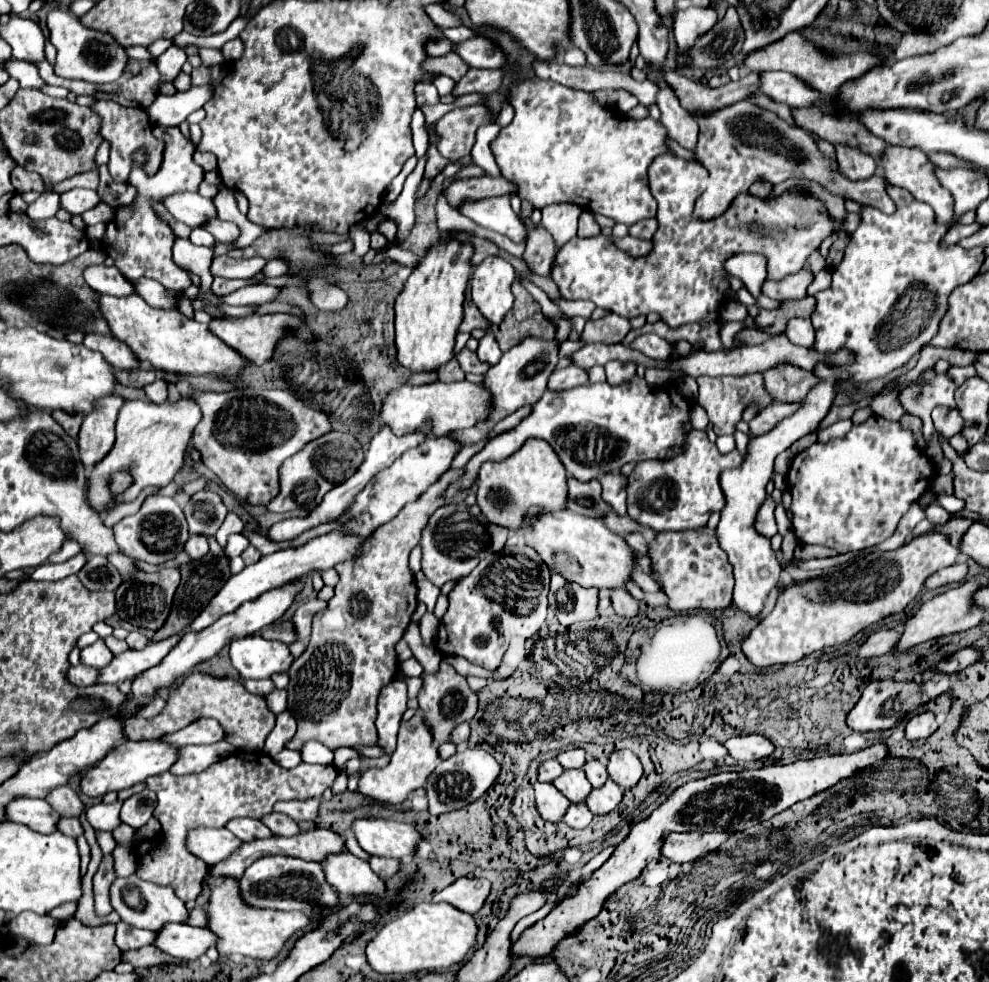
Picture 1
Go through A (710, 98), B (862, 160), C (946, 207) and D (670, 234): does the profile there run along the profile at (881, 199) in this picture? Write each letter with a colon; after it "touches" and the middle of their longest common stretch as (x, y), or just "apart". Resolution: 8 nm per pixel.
A: touches (721, 106)
B: touches (851, 179)
C: touches (883, 177)
D: touches (721, 213)

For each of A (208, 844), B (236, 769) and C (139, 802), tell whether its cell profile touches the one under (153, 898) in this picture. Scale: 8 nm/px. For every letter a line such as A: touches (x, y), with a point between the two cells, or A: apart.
A: apart
B: touches (161, 885)
C: apart

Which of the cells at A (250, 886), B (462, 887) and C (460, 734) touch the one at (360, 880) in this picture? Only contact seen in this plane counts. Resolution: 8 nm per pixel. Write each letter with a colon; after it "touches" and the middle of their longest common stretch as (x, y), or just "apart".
A: touches (328, 881)
B: apart
C: apart

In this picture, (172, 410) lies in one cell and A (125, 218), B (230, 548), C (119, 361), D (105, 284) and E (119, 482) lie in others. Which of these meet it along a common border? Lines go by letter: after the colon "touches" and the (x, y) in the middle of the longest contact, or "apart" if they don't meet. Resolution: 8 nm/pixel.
A: apart
B: apart
C: apart
D: apart
E: touches (114, 474)

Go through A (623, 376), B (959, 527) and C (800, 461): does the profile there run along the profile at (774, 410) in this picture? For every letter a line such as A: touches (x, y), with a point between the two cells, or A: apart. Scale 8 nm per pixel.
A: apart
B: apart
C: apart

